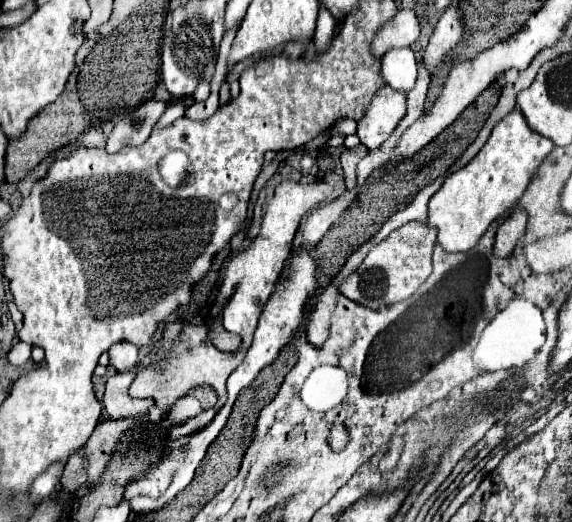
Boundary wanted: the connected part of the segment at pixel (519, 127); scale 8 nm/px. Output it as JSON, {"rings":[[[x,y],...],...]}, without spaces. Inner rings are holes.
{"rings":[[[513,109],[503,117],[473,161],[451,173],[443,187],[429,201],[427,223],[437,229],[437,241],[447,253],[473,249],[487,227],[505,211],[513,209],[525,193],[535,169],[541,165],[553,143],[529,129],[521,109]]]}

